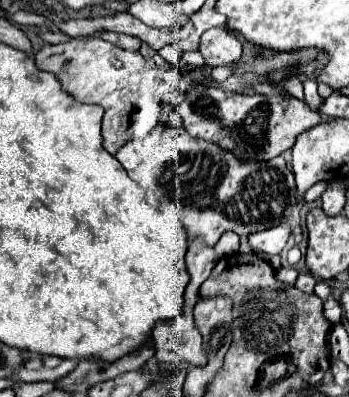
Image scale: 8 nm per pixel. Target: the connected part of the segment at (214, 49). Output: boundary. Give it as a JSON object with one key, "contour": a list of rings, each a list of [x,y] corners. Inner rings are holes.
{"contour":[[[216,26],[202,34],[200,52],[206,58],[208,66],[234,64],[242,56],[242,44],[238,36],[228,30],[228,26]]]}

